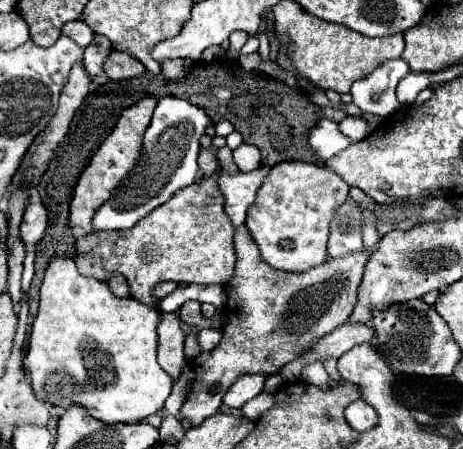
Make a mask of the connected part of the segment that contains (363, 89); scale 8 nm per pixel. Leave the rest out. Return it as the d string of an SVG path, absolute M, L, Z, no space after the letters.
M392 59L382 63L382 67L378 67L374 73L358 79L352 85L352 103L359 109L366 109L380 117L392 115L400 109L400 103L394 95L396 85L408 71L410 67L406 67L404 59Z

